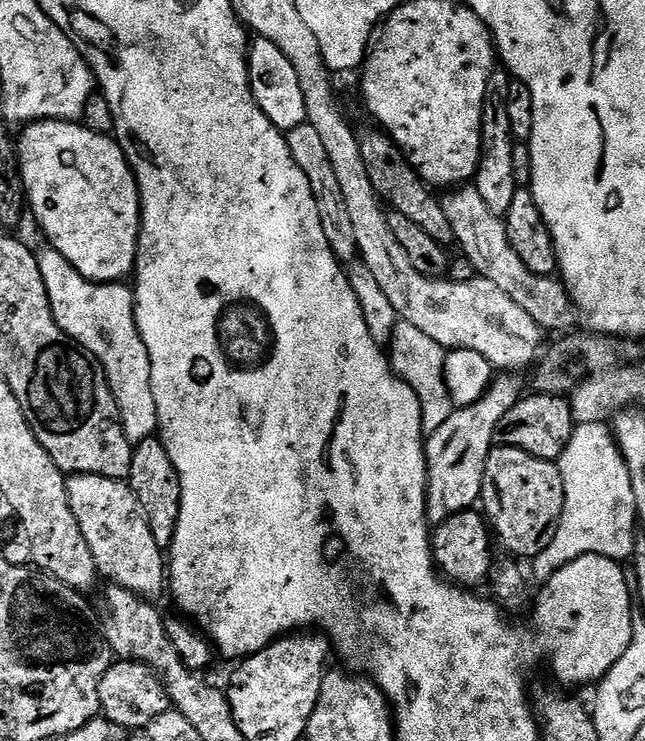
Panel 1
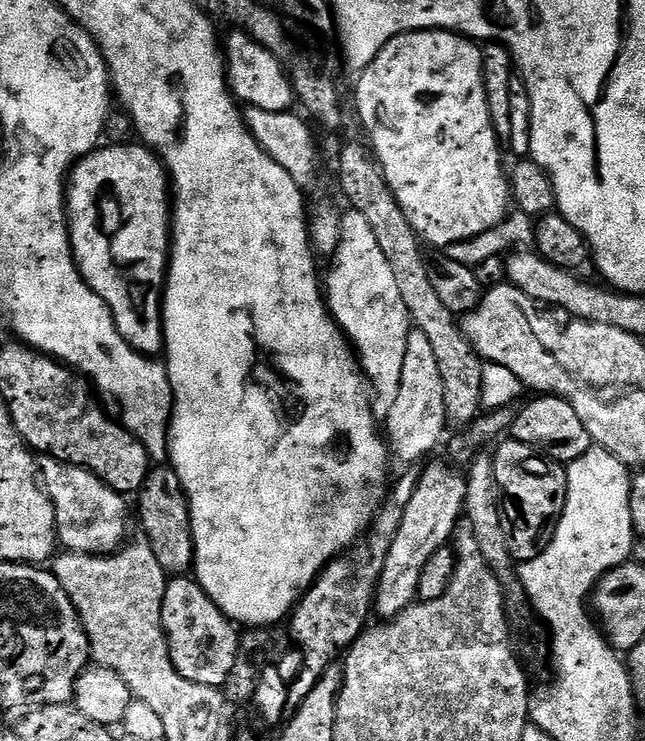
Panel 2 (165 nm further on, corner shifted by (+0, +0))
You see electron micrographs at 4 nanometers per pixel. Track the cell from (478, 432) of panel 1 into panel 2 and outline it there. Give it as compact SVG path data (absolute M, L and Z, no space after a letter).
M448 462L441 463L432 464L421 471L418 486L404 511L402 526L398 526L394 542L390 542L390 554L386 558L386 566L382 566L374 597L374 612L380 615L381 621L393 620L402 614L402 610L417 603L418 578L422 578L426 562L430 562L435 551L444 548L461 527L465 515L466 476L459 467L453 467Z

